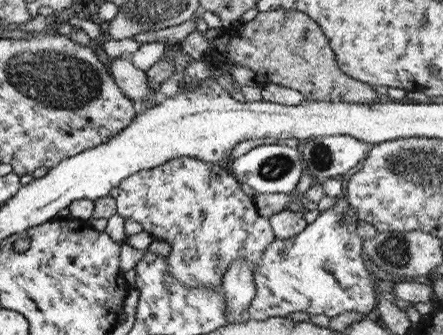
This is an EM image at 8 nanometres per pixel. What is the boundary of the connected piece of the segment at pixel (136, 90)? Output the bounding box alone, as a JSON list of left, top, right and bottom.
[111,55,156,113]

